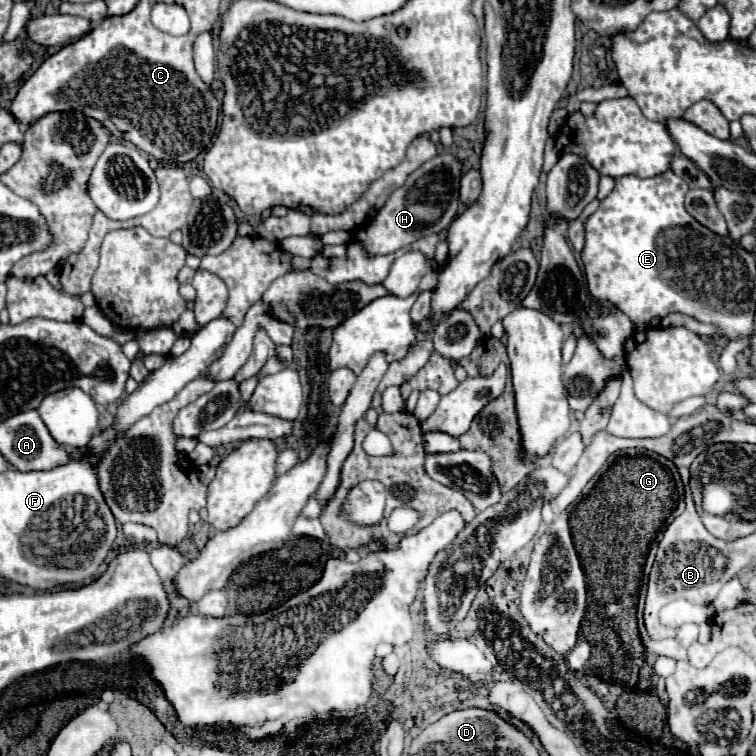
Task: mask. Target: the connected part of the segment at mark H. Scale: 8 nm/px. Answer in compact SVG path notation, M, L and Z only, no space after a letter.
M437 153L433 159L425 161L409 179L393 191L385 207L355 235L357 241L371 255L387 255L397 249L425 237L431 233L441 233L457 215L459 205L459 179L463 175L463 163L451 153Z

